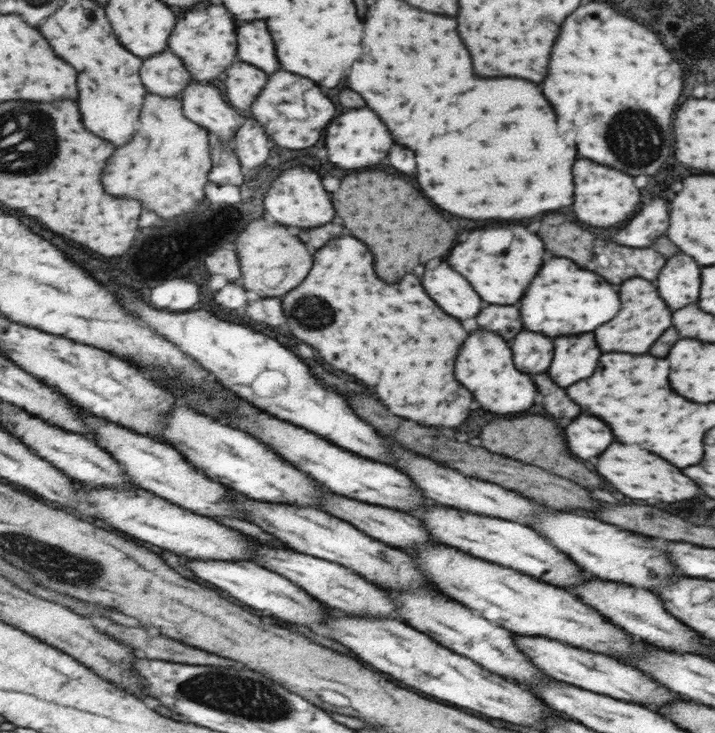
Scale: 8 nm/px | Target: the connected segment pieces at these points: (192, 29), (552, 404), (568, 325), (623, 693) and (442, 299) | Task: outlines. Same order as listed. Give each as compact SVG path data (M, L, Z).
M199 4L199 8L193 8L193 12L197 14L203 8L207 8L207 14L199 18L191 16L185 24L185 30L173 32L173 40L169 42L171 42L171 50L185 60L185 66L191 70L195 80L209 82L209 80L217 80L221 74L229 70L237 54L237 36L235 36L235 22L225 6Z
M537 374L533 376L533 382L539 390L539 394L543 396L543 406L545 410L555 416L555 418L567 418L573 420L581 410L565 396L565 392L561 388L557 388L545 374Z
M551 258L545 268L537 272L537 280L529 284L525 300L519 304L523 328L529 332L545 332L545 336L571 336L591 332L603 322L611 320L619 310L619 298L611 284L601 276L579 270L573 262L563 258Z
M517 636L517 644L521 644L521 652L529 656L529 660L541 668L547 676L561 680L565 684L573 684L579 688L589 688L591 692L601 692L607 696L617 696L617 700L633 700L635 704L651 704L655 708L663 704L671 704L675 700L681 700L677 692L667 690L665 686L657 684L649 676L637 672L635 668L623 666L607 656L583 652L579 648L571 648L565 644L559 644L555 640L547 640L543 636Z
M439 264L433 270L425 270L421 276L425 280L425 288L429 288L429 296L449 312L449 316L457 316L457 320L473 318L481 310L481 298L471 290L471 286L451 268Z

